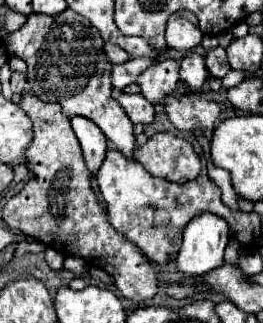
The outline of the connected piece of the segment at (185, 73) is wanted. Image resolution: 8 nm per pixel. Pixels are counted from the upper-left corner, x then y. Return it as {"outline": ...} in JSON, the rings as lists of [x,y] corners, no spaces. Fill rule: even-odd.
{"outline":[[[196,52],[188,54],[182,64],[180,64],[180,80],[190,88],[190,90],[200,90],[204,80],[208,78],[208,70],[204,64],[204,58]]]}

